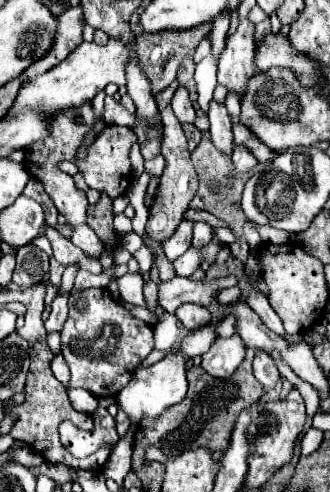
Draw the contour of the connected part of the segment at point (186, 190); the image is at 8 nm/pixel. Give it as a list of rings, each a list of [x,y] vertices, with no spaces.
[[[174,81],[168,89],[164,89],[164,91],[160,91],[156,95],[156,103],[158,103],[160,119],[162,119],[162,155],[166,159],[166,169],[164,169],[164,173],[160,177],[160,187],[158,187],[160,197],[150,207],[150,217],[148,217],[148,223],[146,223],[146,233],[152,239],[156,239],[158,243],[166,241],[168,237],[172,237],[172,231],[176,231],[176,225],[180,225],[180,221],[184,217],[184,211],[188,209],[188,203],[196,195],[196,189],[198,189],[198,177],[196,177],[196,171],[194,171],[192,161],[190,161],[190,153],[188,153],[188,147],[186,147],[186,135],[184,135],[182,125],[176,119],[172,107],[170,107],[172,95],[178,89],[178,85],[180,83]]]

